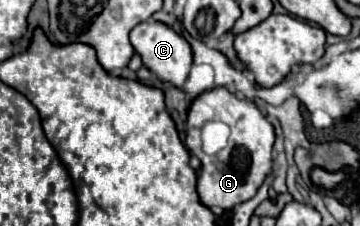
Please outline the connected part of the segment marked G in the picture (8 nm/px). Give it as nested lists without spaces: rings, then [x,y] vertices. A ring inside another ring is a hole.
[[[215,87],[195,97],[187,115],[185,145],[201,161],[197,193],[203,205],[207,207],[217,205],[221,209],[231,209],[251,199],[265,181],[265,177],[271,173],[273,143],[275,143],[275,129],[253,101],[239,99],[227,87]],[[205,121],[223,121],[225,125],[231,127],[231,137],[227,147],[215,155],[207,155],[201,149],[201,127],[205,125]]]

